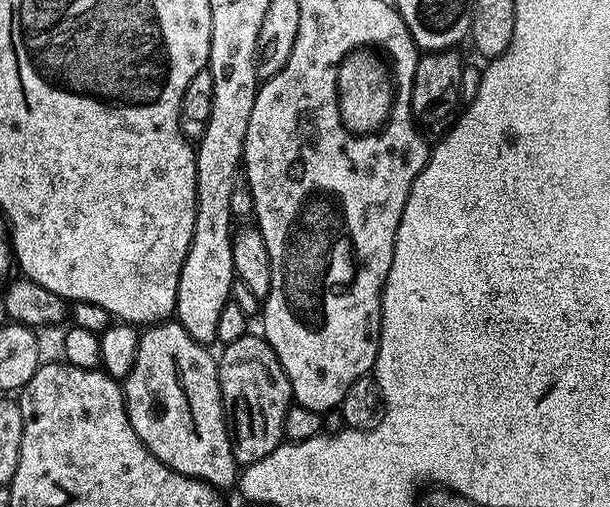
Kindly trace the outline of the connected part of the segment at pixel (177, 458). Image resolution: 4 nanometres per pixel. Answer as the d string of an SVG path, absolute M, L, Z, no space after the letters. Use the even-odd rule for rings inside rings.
M178 322L167 323L156 323L140 335L135 360L132 362L131 368L137 368L137 372L141 372L145 378L151 378L151 382L155 384L157 382L157 364L175 364L175 360L179 362L181 372L185 376L185 384L195 394L193 412L195 412L199 430L205 432L201 436L207 436L207 448L201 446L201 442L195 438L193 430L187 430L183 434L159 434L159 414L155 414L153 418L127 417L133 430L139 435L139 441L160 462L169 465L175 472L205 480L216 489L222 490L231 479L231 483L236 479L237 468L235 472L235 460L229 453L217 453L219 436L212 424L215 420L215 408L217 412L217 364L212 357L211 360L207 357L207 352L203 349L206 347L200 341L192 339L191 335ZM173 356L175 356L175 360L173 360Z

